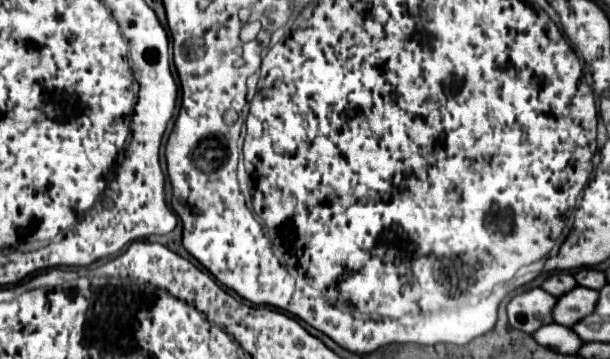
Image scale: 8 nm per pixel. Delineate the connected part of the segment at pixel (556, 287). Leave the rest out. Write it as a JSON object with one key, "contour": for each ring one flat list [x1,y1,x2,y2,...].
{"contour":[[554,272,554,274,550,274,542,282,540,288,546,290,546,292,550,292,552,296,558,296,560,292,566,292,566,290,570,290,574,286,576,286,576,282,572,280,572,274,568,274,568,272]]}

